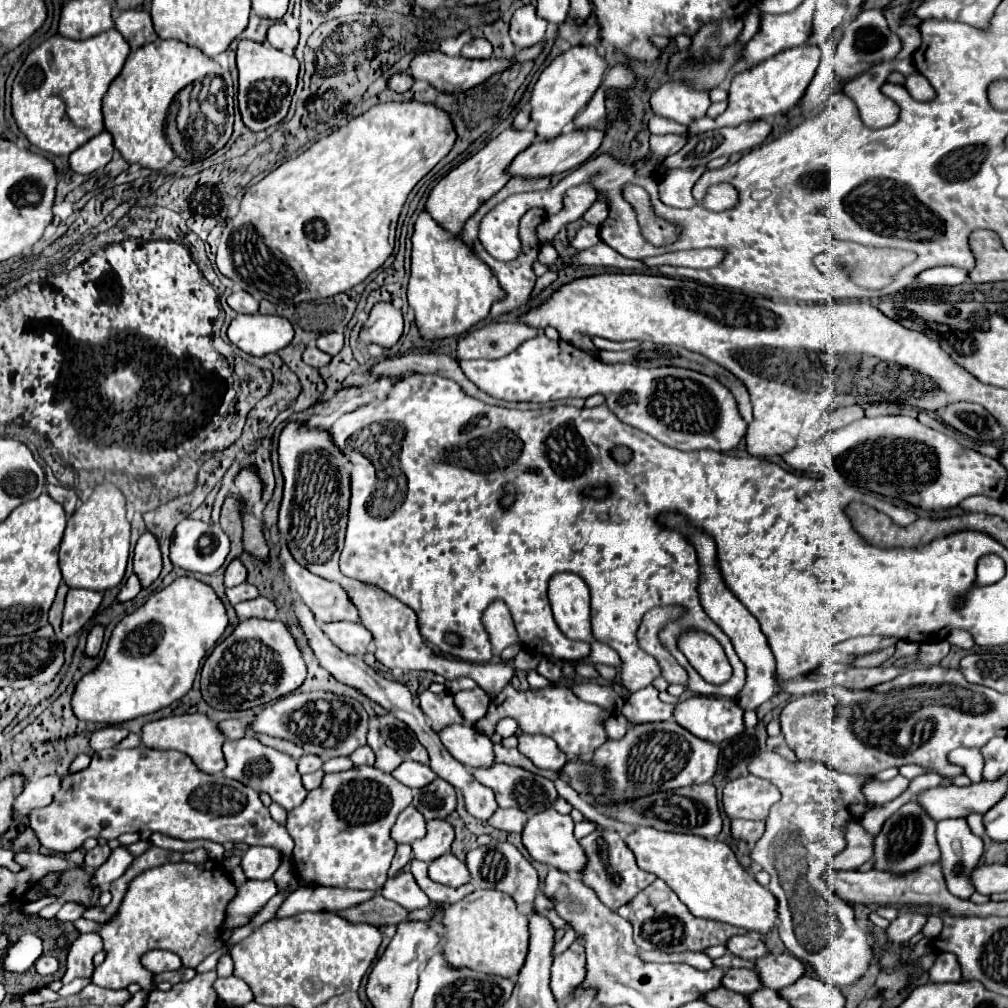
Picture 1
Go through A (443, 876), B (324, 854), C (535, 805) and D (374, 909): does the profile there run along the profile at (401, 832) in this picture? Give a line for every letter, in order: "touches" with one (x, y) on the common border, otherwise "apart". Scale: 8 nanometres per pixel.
A: apart
B: touches (394, 824)
C: apart
D: apart

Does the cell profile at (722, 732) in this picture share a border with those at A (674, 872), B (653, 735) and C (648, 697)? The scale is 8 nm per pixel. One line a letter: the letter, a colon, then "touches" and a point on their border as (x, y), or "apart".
A: apart
B: touches (692, 734)
C: touches (672, 711)

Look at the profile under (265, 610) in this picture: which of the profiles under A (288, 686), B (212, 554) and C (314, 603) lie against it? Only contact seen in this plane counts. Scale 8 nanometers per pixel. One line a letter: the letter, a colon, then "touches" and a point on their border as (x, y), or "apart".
A: touches (259, 618)
B: apart
C: apart

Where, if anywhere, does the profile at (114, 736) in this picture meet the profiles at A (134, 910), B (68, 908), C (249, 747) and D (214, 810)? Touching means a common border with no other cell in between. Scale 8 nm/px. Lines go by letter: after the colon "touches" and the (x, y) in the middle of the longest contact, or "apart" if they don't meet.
A: apart
B: apart
C: apart
D: touches (105, 749)

